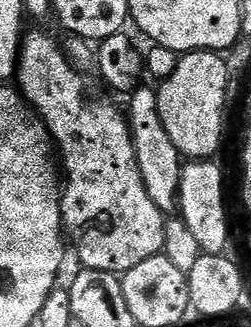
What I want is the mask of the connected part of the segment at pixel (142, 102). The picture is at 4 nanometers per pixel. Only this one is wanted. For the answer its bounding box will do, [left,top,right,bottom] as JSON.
[126,84,186,214]

